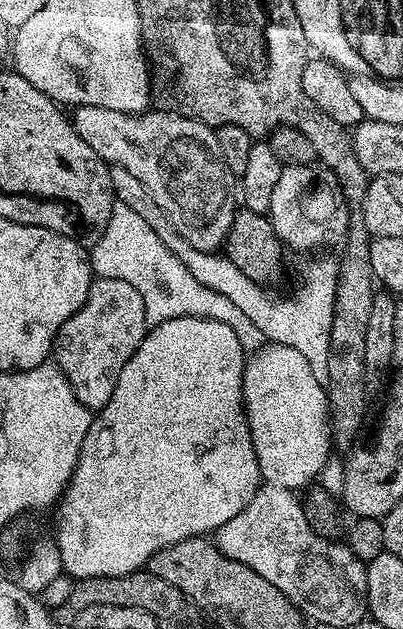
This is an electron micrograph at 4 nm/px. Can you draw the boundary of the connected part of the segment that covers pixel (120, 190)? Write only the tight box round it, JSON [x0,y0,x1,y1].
[110,166,339,380]

